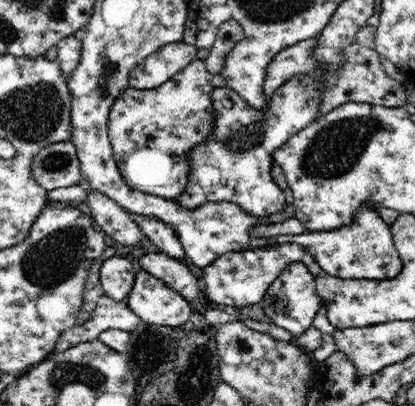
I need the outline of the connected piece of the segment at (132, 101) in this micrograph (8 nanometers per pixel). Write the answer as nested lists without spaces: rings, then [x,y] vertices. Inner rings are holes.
[[[195,59],[193,63],[187,64],[178,71],[169,81],[162,83],[153,89],[135,89],[127,87],[121,91],[114,105],[110,107],[108,132],[110,135],[112,153],[116,159],[118,168],[125,181],[131,185],[133,190],[139,190],[145,194],[155,197],[175,200],[187,187],[191,162],[189,154],[193,149],[203,144],[204,140],[211,135],[212,129],[212,103],[211,84],[214,75],[204,65],[203,60]],[[149,143],[149,147],[147,147]],[[141,149],[153,149],[155,155],[165,153],[171,157],[171,163],[165,163],[163,173],[153,175],[153,183],[157,185],[139,185],[133,181],[131,169],[123,165],[123,153],[127,151],[141,151]]]

